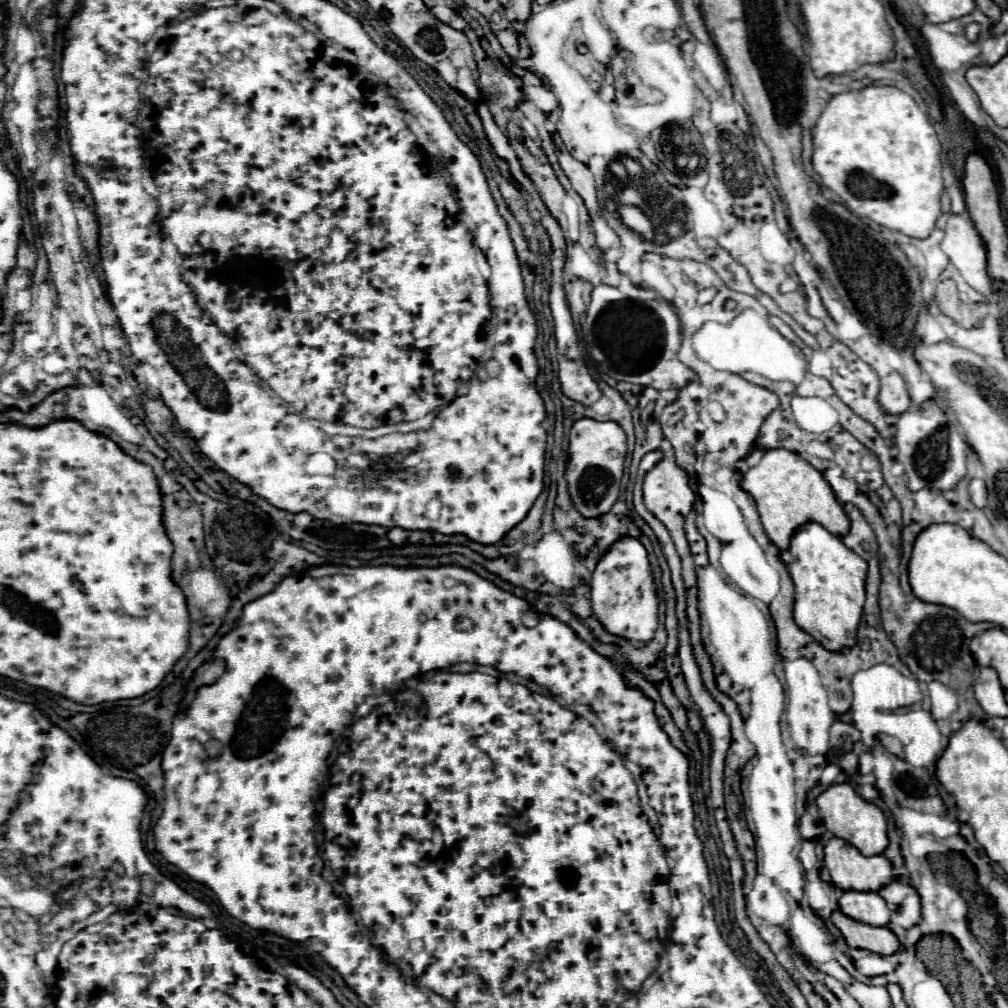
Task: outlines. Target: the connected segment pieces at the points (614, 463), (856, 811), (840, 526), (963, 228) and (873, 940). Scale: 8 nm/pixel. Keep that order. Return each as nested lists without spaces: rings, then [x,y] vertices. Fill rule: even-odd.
[[[590,417],[578,419],[570,429],[568,457],[568,489],[572,503],[584,517],[602,517],[618,499],[620,479],[624,473],[626,433],[616,421],[596,421]]]
[[[848,783],[832,785],[816,799],[816,803],[818,803],[820,815],[824,819],[824,825],[832,835],[836,835],[840,839],[846,839],[848,843],[858,847],[862,851],[862,855],[882,855],[884,853],[884,849],[888,847],[886,817],[884,817],[880,807],[876,807],[870,801],[864,801],[852,789],[852,785],[848,785]]]
[[[786,449],[766,451],[762,461],[744,475],[742,489],[754,497],[766,535],[774,545],[778,545],[778,549],[788,549],[792,533],[800,525],[810,523],[810,521],[820,523],[830,533],[840,535],[840,537],[846,535],[850,529],[850,519],[842,503],[838,503],[832,487],[822,477],[822,473],[816,471],[800,455],[790,453]]]
[[[968,211],[958,215],[952,213],[944,233],[942,251],[948,255],[950,263],[960,271],[968,285],[972,285],[990,303],[994,303],[996,295],[992,293],[992,279],[986,271],[986,249],[978,231],[974,229]]]
[[[834,911],[832,921],[842,931],[850,947],[868,949],[878,955],[892,955],[900,947],[898,937],[888,927],[870,927],[870,925],[858,923],[848,915],[844,915],[842,911]]]

